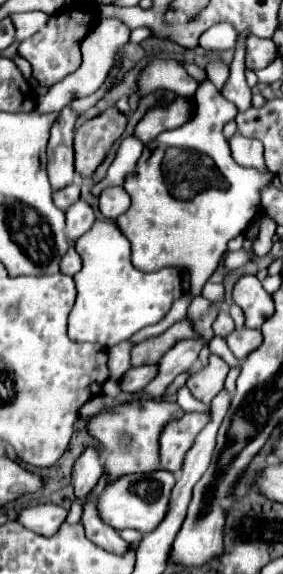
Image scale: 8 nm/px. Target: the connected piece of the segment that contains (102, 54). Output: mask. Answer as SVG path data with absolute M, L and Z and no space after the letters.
M110 17L100 19L94 27L94 31L82 43L82 65L80 65L80 69L76 73L68 75L66 79L62 79L60 83L56 83L54 87L50 87L48 93L38 99L36 109L40 113L58 113L64 105L70 105L76 99L92 95L104 83L104 77L114 63L114 55L118 53L118 47L128 43L128 35L130 35L130 29L124 23L120 23L118 19L110 19Z

